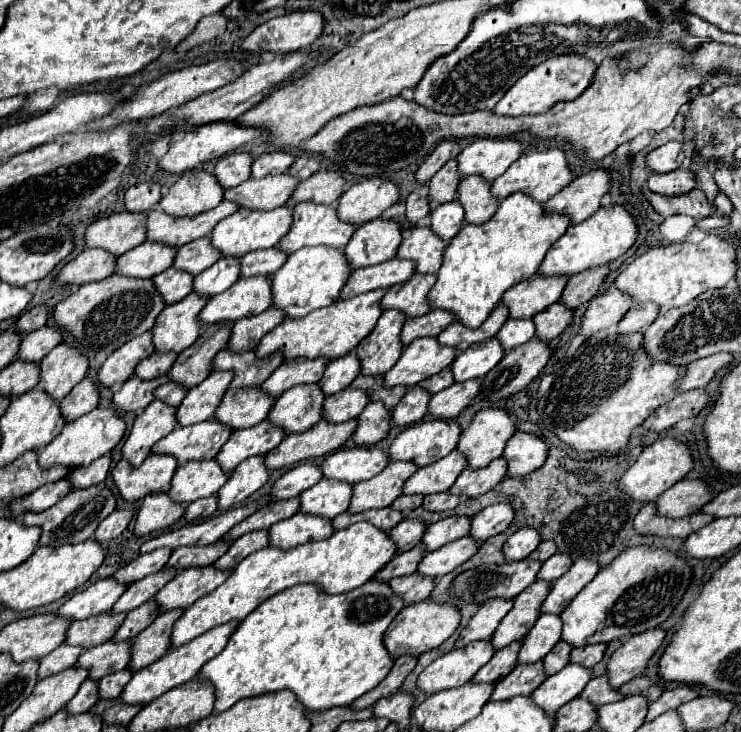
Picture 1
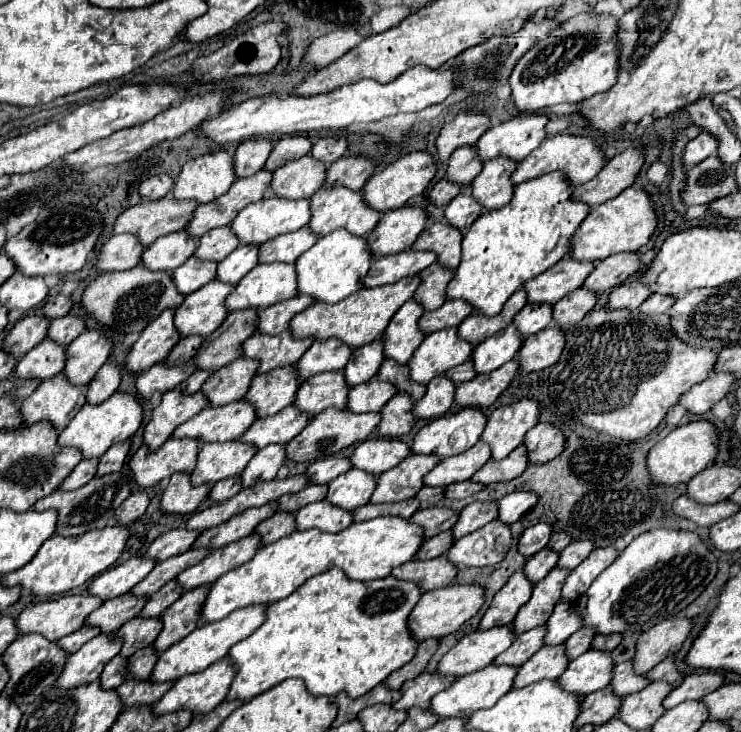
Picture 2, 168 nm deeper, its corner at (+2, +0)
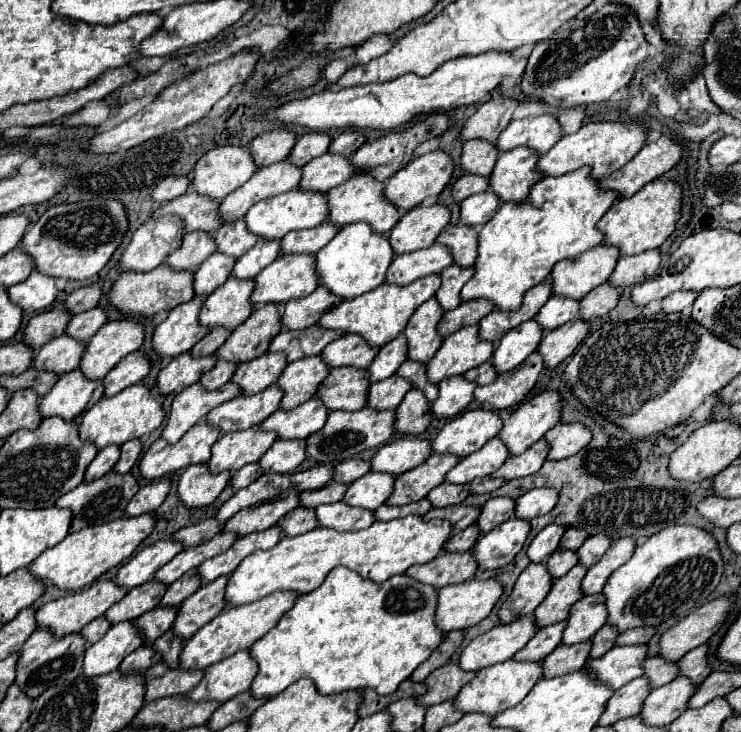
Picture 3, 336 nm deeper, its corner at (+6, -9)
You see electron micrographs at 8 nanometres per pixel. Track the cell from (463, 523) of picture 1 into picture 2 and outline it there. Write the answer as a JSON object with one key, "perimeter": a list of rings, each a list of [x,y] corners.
{"perimeter":[[[473,502],[465,506],[459,514],[459,522],[453,526],[453,536],[455,540],[483,528],[485,524],[493,522],[497,518],[497,502]]]}

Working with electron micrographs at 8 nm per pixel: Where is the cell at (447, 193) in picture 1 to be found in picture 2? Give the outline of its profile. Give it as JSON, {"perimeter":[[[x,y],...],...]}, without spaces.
{"perimeter":[[[475,146],[459,148],[451,154],[447,164],[447,178],[457,184],[469,184],[483,168],[483,160],[475,156]]]}

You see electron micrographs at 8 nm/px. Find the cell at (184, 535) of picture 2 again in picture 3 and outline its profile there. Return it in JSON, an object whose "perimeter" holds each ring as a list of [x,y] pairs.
{"perimeter":[[[205,519],[203,523],[179,529],[179,533],[171,535],[171,539],[179,541],[183,545],[183,549],[189,549],[189,547],[207,543],[209,539],[213,539],[219,533],[219,529],[223,529],[223,525],[219,525],[215,519]]]}

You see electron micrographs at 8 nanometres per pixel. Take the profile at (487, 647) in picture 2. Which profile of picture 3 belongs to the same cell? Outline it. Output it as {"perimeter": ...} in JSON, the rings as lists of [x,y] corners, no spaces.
{"perimeter":[[[521,617],[511,625],[497,625],[491,631],[475,637],[461,653],[459,667],[479,671],[495,663],[511,659],[537,633],[533,617]]]}

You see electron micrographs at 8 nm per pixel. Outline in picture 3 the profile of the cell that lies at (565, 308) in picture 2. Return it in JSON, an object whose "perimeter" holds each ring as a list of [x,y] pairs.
{"perimeter":[[[603,283],[595,289],[591,289],[583,299],[579,299],[579,317],[583,321],[589,321],[593,317],[601,317],[609,313],[617,301],[619,301],[619,289],[611,287],[609,283]]]}

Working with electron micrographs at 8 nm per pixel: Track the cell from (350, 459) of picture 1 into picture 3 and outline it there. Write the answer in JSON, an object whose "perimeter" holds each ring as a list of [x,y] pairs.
{"perimeter":[[[415,437],[397,439],[381,445],[371,457],[371,471],[389,473],[393,477],[411,471],[431,455],[431,443]]]}

